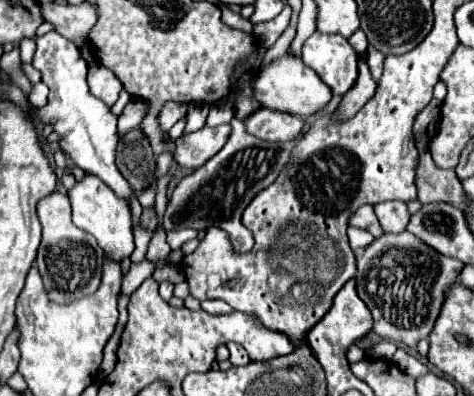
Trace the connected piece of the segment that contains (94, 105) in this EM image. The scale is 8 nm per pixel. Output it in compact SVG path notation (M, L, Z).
M50 31L36 39L36 53L32 59L32 67L36 67L42 73L42 83L50 87L48 105L42 109L36 109L36 117L44 123L52 123L54 131L60 135L60 147L70 157L72 163L82 167L84 173L100 177L116 195L122 199L128 199L134 191L128 185L128 181L120 175L114 163L116 143L118 143L118 131L116 131L116 117L110 113L110 107L96 99L88 85L86 85L86 61L80 57L78 47L58 35L56 31Z

